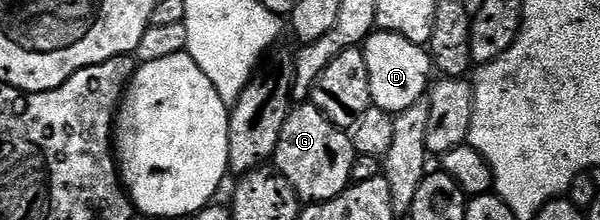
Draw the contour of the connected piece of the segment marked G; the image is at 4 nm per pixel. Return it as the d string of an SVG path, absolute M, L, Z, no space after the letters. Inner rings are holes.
M300 103L289 112L282 135L278 135L274 169L288 180L301 202L319 203L342 196L352 181L356 159L351 136L330 123L316 105Z

